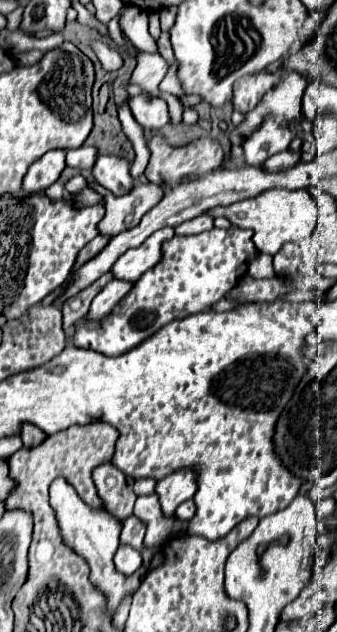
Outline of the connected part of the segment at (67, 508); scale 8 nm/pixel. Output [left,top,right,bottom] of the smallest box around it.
[50,477,147,615]

